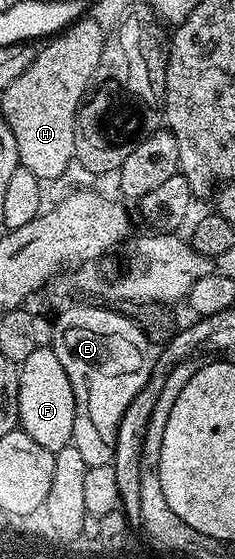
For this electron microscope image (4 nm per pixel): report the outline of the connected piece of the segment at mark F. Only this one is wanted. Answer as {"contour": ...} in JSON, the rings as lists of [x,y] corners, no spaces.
{"contour":[[[41,345],[25,357],[19,369],[19,427],[37,445],[44,449],[59,451],[68,446],[73,437],[73,421],[75,420],[75,398],[73,385],[65,373],[61,361],[57,361],[57,353],[53,353],[50,346]]]}

